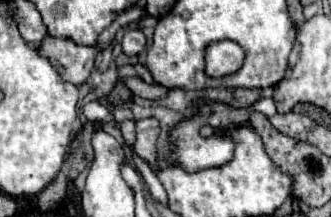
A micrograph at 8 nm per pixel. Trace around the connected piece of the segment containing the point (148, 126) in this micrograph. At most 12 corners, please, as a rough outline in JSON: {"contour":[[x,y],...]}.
{"contour":[[158,120],[136,122],[134,152],[154,166]]}

